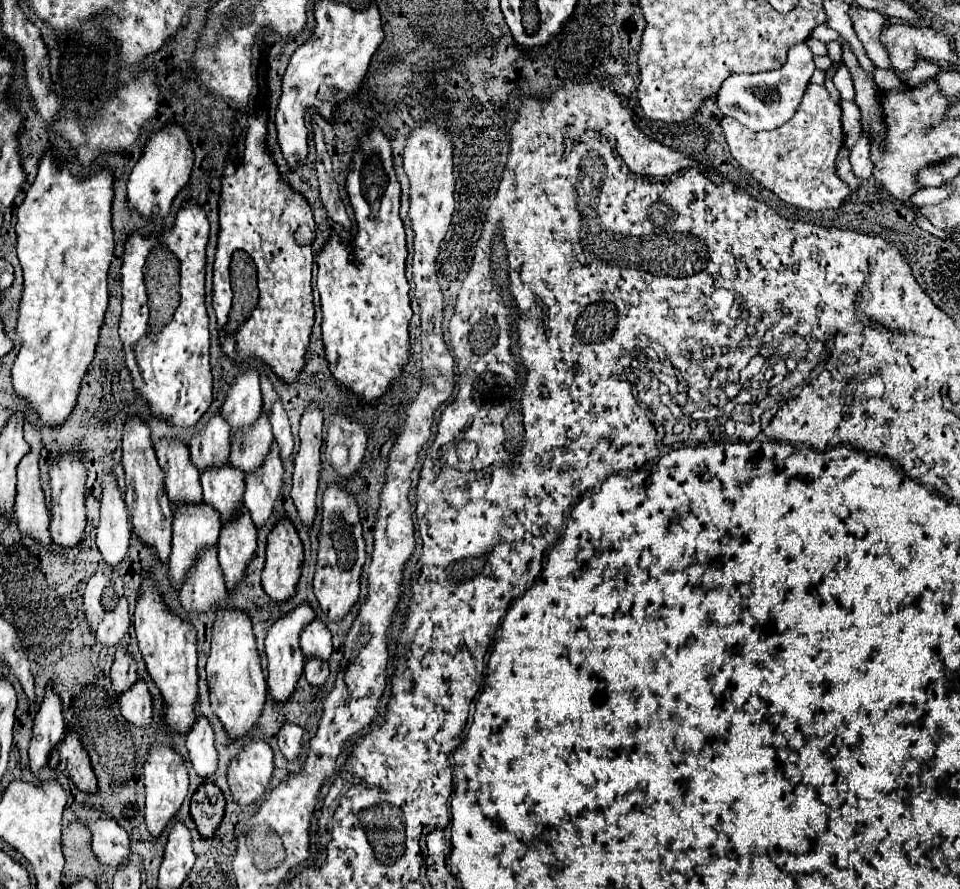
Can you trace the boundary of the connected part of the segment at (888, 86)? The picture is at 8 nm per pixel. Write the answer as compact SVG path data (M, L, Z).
M875 69L875 83L879 87L879 91L903 91L905 85L903 81L897 77L895 71L883 71L883 69Z

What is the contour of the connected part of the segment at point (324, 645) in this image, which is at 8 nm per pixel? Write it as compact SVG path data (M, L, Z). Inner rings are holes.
M319 619L309 623L309 627L301 633L301 643L299 645L301 645L301 651L307 659L317 657L317 659L327 661L331 657L331 651L333 651L331 633Z

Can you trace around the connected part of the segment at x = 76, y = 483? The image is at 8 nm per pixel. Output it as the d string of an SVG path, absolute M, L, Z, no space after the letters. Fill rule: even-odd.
M79 453L65 455L61 459L53 459L53 465L49 469L51 477L51 493L53 493L53 507L51 507L51 541L57 547L73 549L77 547L85 537L85 467L81 463Z

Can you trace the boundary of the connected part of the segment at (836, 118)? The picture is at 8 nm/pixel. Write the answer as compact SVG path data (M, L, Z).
M809 83L809 85L807 85L807 91L805 91L805 95L803 95L803 101L801 101L801 105L797 107L797 113L793 115L793 119L789 119L785 125L781 125L781 127L777 127L777 129L773 129L773 131L757 131L757 133L753 133L753 131L749 131L747 127L743 127L741 123L737 123L737 121L733 121L733 119L729 119L729 117L723 117L723 125L733 125L733 133L729 135L729 139L733 137L733 157L735 157L737 163L835 163L835 159L837 159L837 155L839 155L839 151L841 151L841 147L843 147L841 107L829 97L829 91L825 89L825 85L815 85L815 83Z

